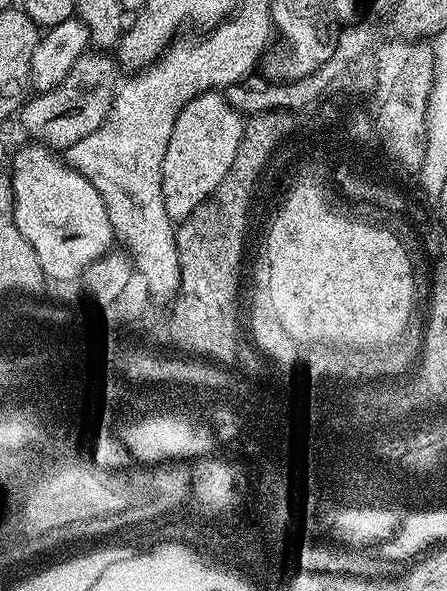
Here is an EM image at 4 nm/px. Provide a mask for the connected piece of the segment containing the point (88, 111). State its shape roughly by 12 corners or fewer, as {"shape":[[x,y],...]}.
{"shape":[[85,51],[17,114],[28,138],[66,151],[107,118],[117,61]]}

